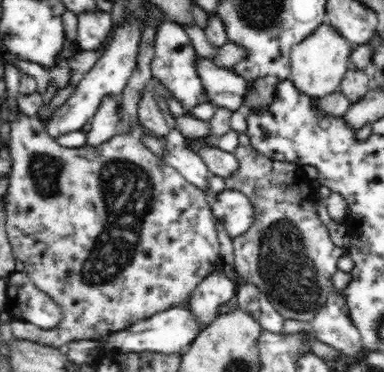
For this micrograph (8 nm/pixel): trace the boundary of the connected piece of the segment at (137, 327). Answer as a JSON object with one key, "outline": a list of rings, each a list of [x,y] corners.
{"outline":[[[185,301],[178,306],[167,309],[167,311],[153,315],[150,319],[139,321],[137,324],[129,326],[127,330],[115,332],[101,338],[99,350],[102,352],[117,350],[123,353],[155,353],[165,355],[177,353],[178,351],[178,353],[184,354],[189,351],[192,341],[201,331],[198,319],[190,311],[189,304]]]}

